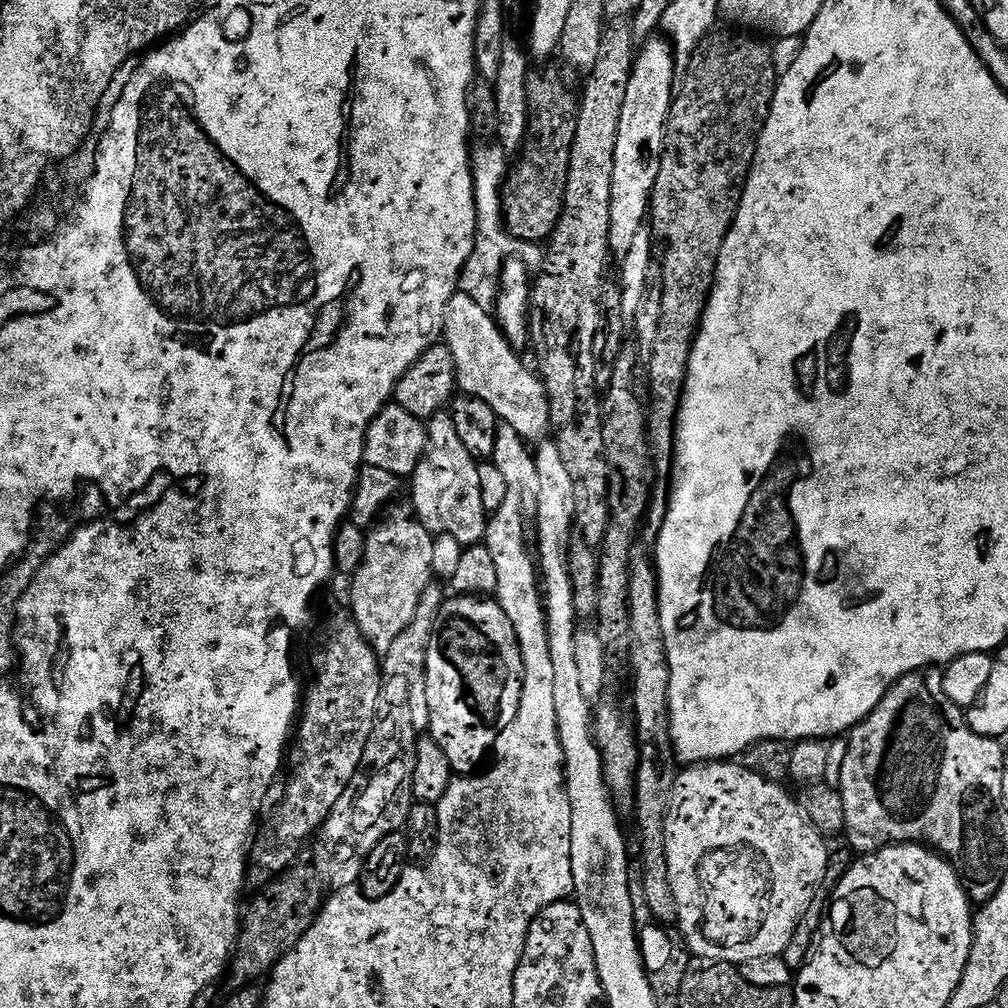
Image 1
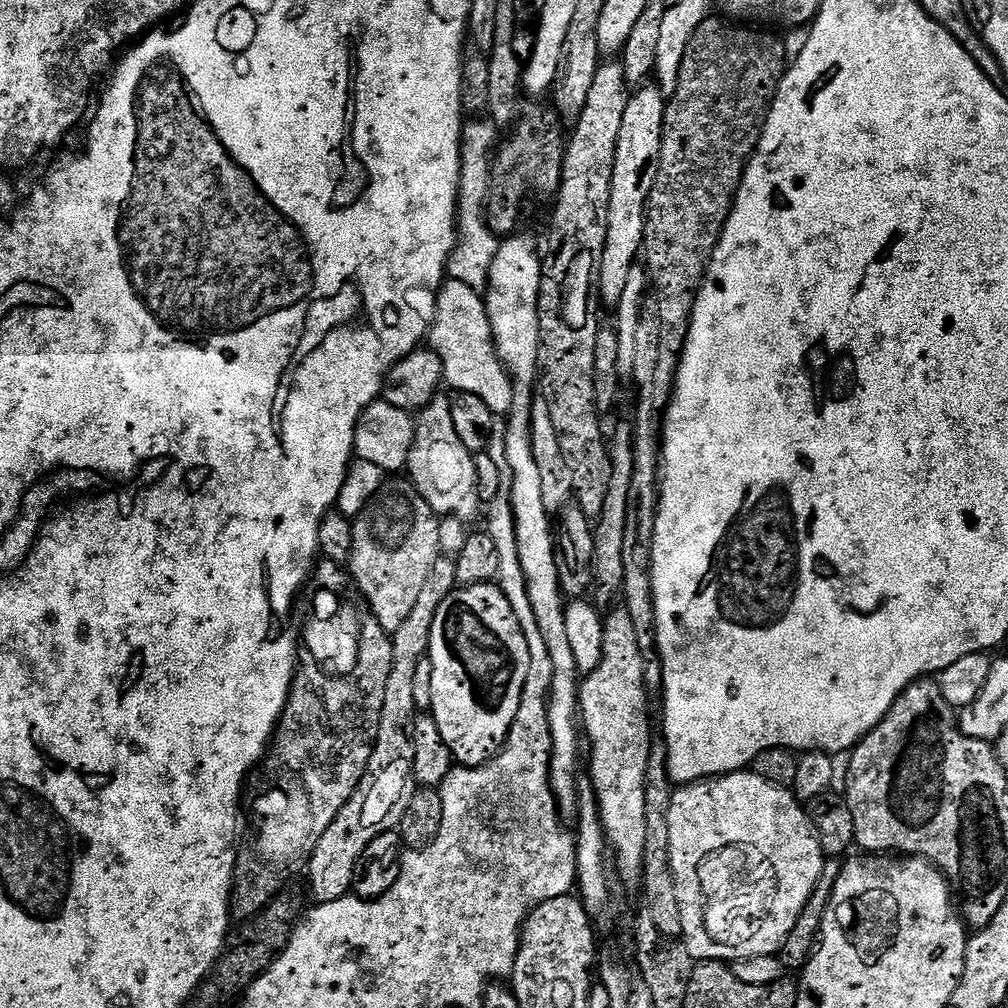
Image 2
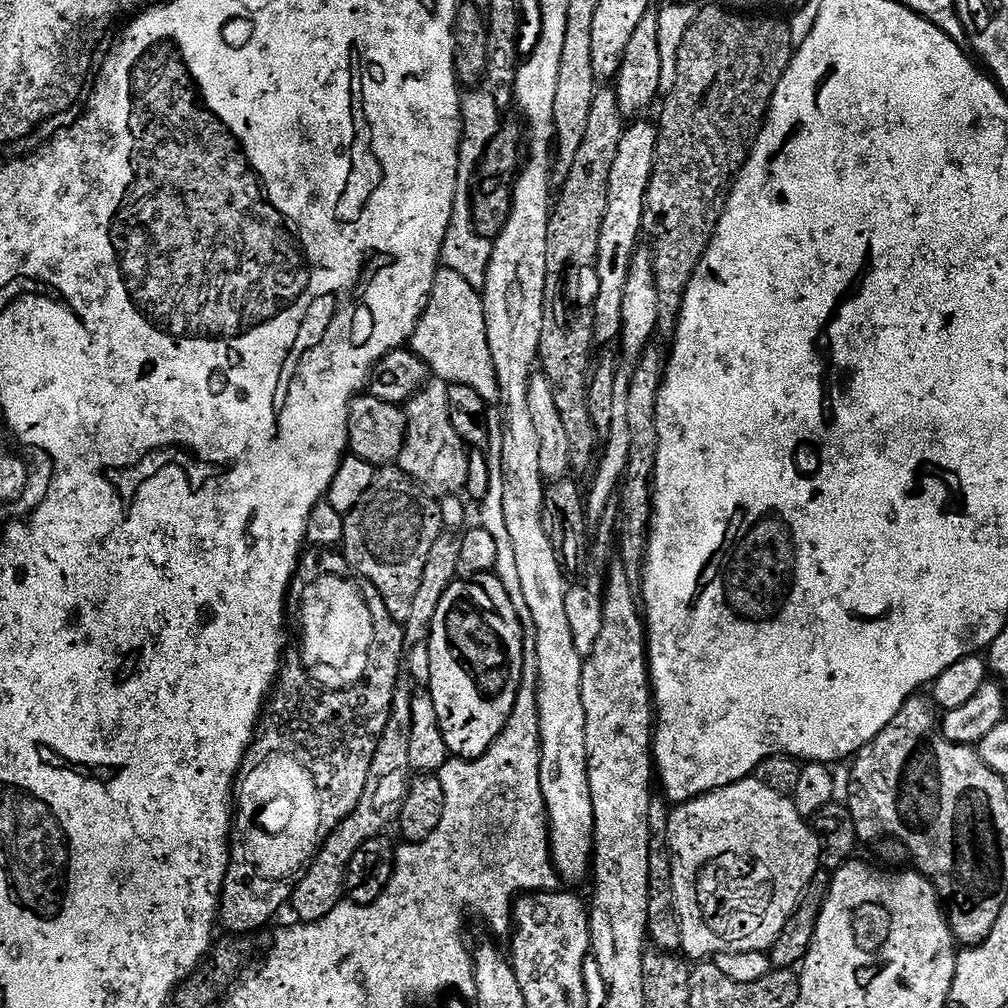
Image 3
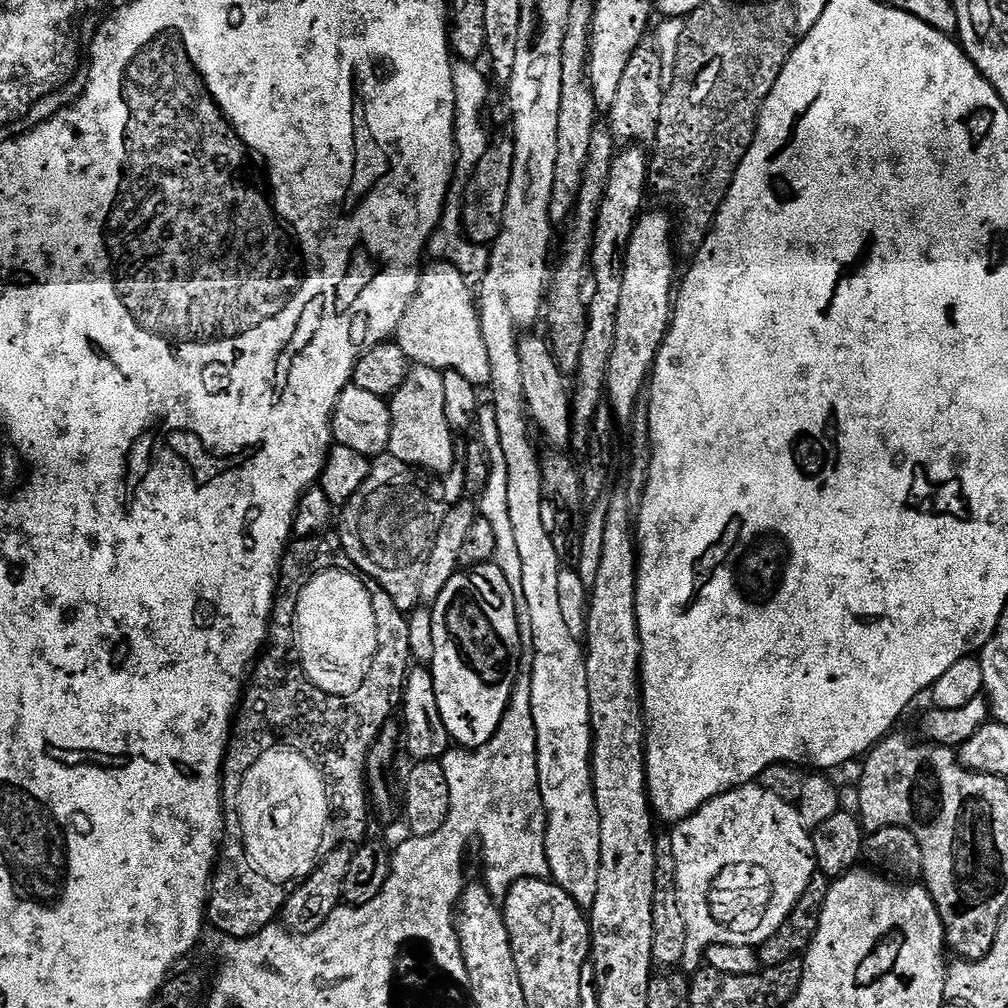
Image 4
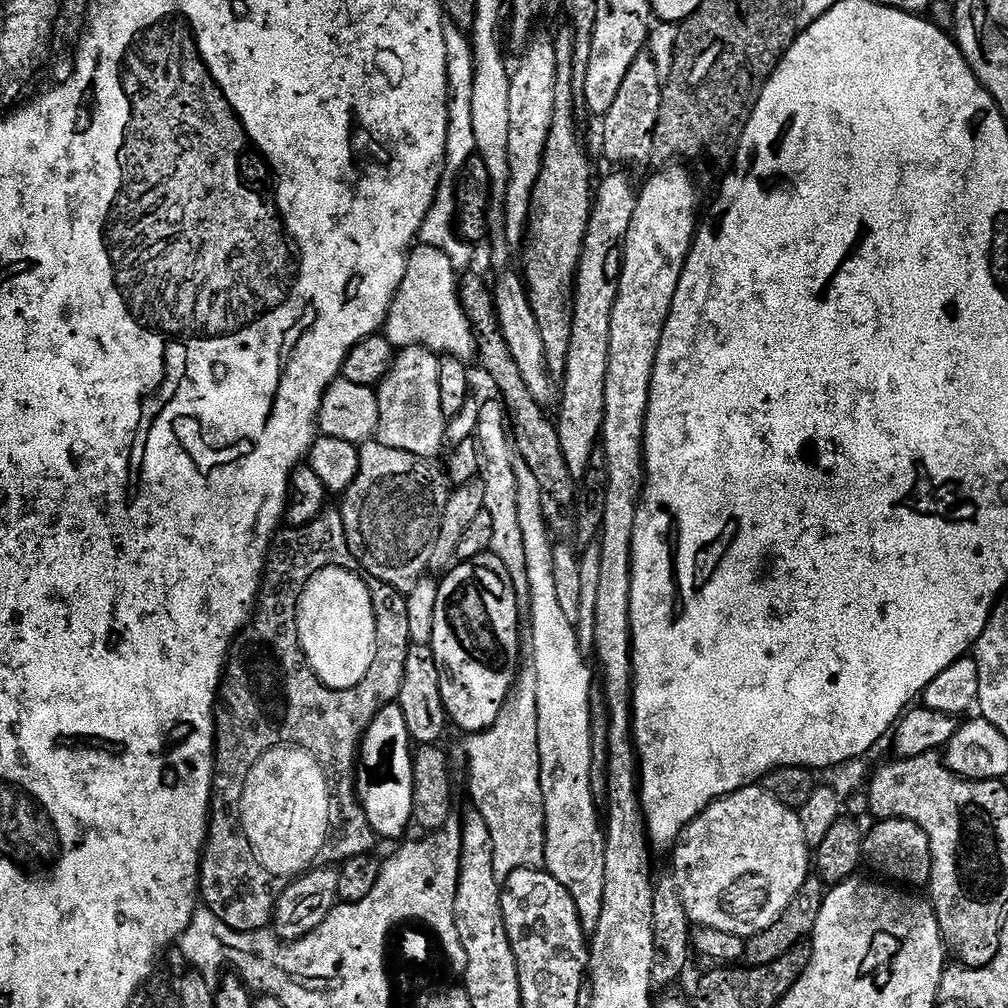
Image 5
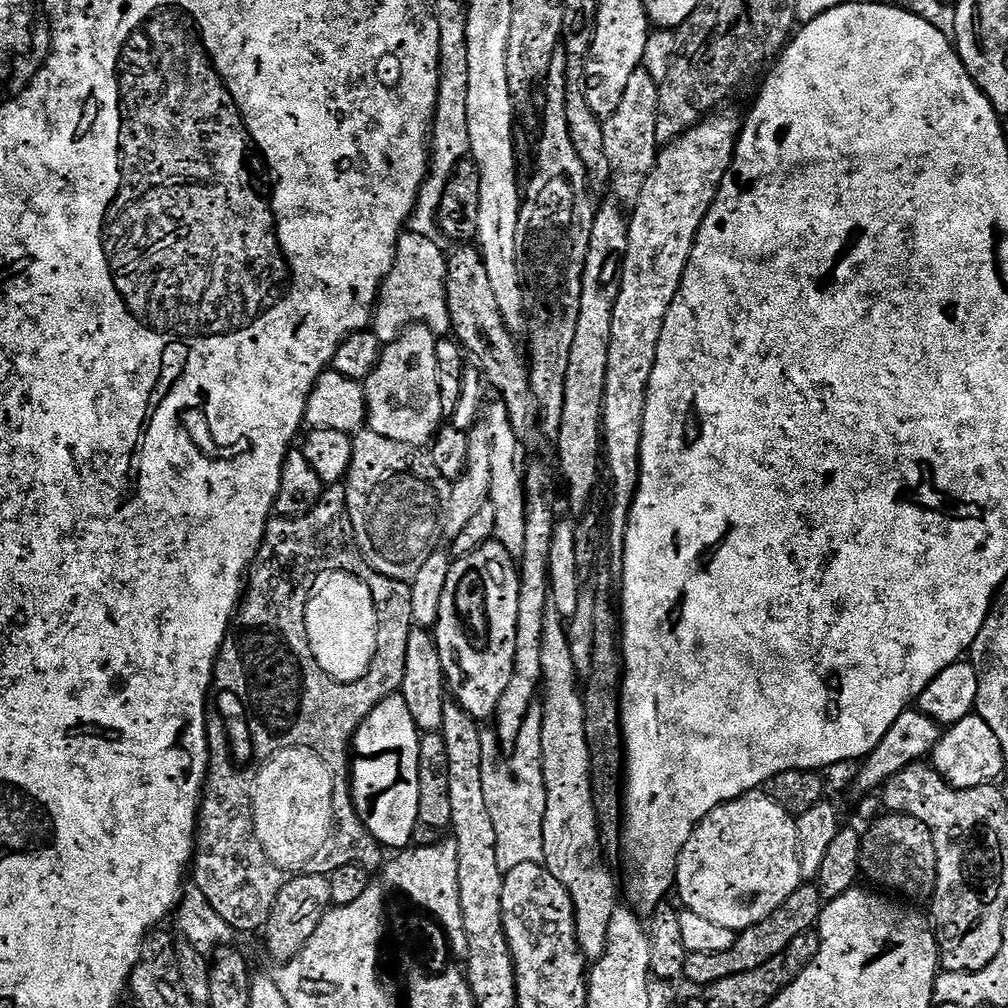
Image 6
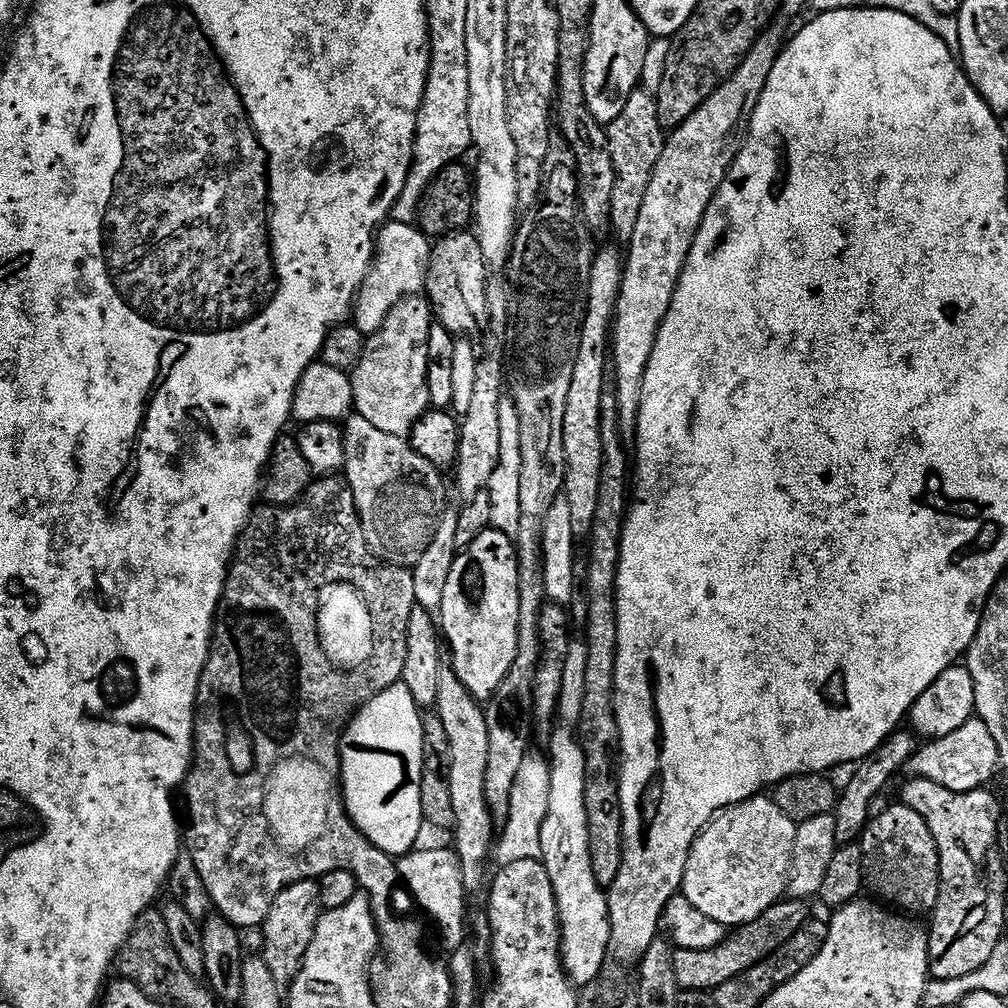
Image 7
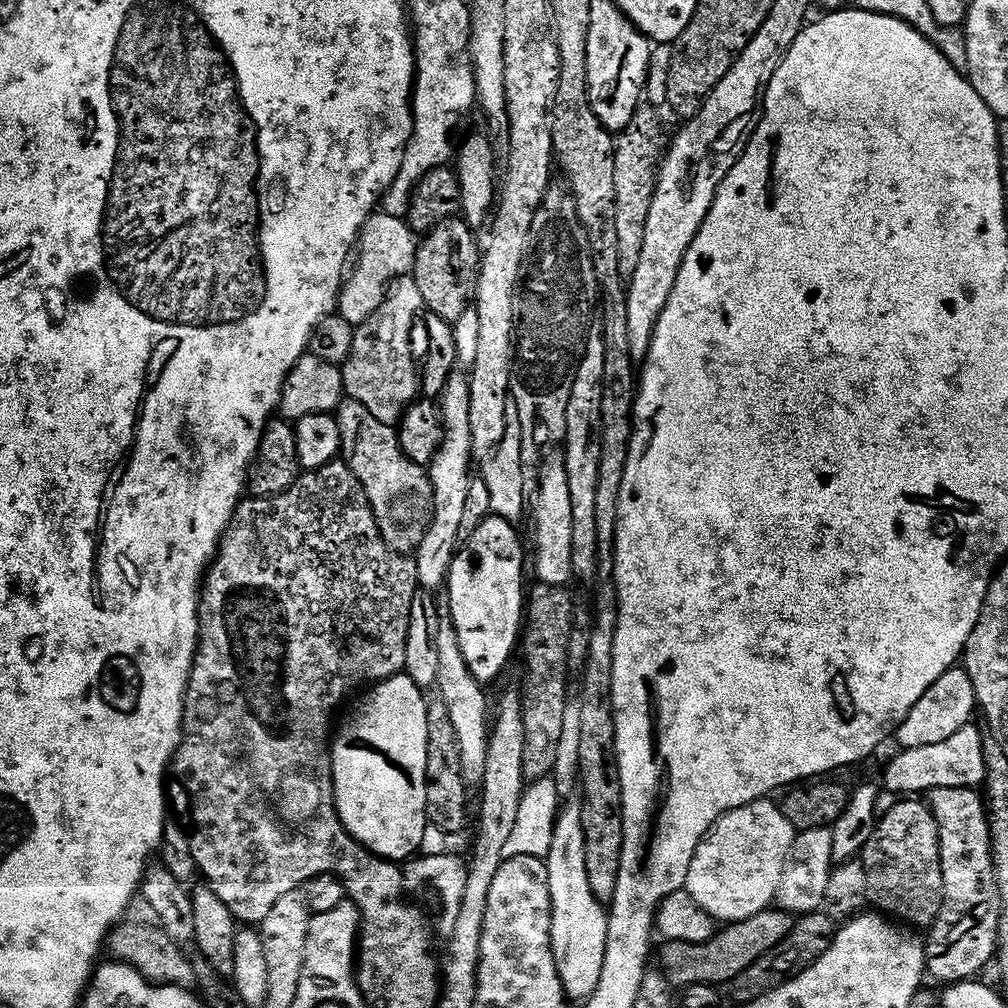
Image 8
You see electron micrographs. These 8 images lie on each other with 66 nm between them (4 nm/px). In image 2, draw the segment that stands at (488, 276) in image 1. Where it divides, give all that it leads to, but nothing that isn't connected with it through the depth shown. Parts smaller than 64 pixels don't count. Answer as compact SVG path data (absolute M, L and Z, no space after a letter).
M472 118L460 134L460 185L456 199L456 248L448 259L447 279L457 280L477 290L487 289L490 266L494 266L501 241L486 222L488 195L492 185L492 161L501 139L501 129L487 118Z

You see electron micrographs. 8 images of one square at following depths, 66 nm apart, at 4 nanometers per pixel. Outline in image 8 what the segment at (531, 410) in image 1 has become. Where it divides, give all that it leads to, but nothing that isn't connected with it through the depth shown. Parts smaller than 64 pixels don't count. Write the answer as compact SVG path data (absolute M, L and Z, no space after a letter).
M383 210L369 215L364 229L360 231L354 263L340 290L339 316L346 318L346 322L354 326L364 324L370 319L378 310L378 306L382 306L388 293L388 285L399 276L407 276L411 273L412 267L416 264L417 247L417 233L408 225L407 219L399 220L387 216Z

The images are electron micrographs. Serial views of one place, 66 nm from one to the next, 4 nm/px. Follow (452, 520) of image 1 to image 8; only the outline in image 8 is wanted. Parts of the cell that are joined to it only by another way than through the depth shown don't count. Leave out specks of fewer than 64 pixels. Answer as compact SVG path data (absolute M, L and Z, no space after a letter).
M399 276L388 285L382 306L356 328L350 358L342 365L347 399L362 402L383 424L399 425L404 413L421 395L418 360L412 357L412 327L416 324L416 315L424 311L416 277Z

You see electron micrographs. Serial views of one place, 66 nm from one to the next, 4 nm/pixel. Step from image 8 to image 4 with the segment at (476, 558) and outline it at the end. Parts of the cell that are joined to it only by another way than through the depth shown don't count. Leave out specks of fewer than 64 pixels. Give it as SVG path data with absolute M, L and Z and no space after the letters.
M495 562L474 564L456 572L454 578L450 578L450 582L446 582L446 590L442 590L442 594L438 594L436 603L431 605L430 611L432 613L432 629L434 630L434 658L430 665L430 671L434 678L434 694L438 698L439 713L442 714L442 721L446 724L446 730L451 739L459 747L465 750L481 748L486 742L490 742L490 738L498 730L498 726L508 709L516 675L520 672L520 638L522 629L518 626L518 618L514 614L514 594L510 594L510 585L506 583L506 574L502 574L502 570Z

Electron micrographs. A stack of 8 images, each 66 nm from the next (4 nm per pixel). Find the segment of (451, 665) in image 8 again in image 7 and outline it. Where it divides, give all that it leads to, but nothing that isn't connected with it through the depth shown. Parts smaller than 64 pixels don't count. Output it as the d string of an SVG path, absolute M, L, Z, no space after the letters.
M446 666L438 685L434 712L442 718L442 726L449 740L446 779L449 802L452 804L451 823L456 830L454 851L456 859L460 861L464 890L468 894L483 893L490 880L488 856L490 860L494 852L494 821L486 802L486 761L490 758L490 734L486 734L484 708L481 701L475 700L470 690L458 682L458 674L454 674L452 667Z

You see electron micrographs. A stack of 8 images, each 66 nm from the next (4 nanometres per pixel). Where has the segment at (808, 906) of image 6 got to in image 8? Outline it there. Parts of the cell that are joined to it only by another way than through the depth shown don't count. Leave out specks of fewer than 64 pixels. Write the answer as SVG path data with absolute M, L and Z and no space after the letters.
M773 906L765 912L754 914L754 918L746 918L737 924L721 927L705 944L667 941L660 952L659 971L663 972L676 990L692 988L696 984L731 985L732 981L738 978L738 974L742 974L742 970L750 970L750 966L758 962L758 958L770 954L774 946L781 944L790 934L790 930L794 930L796 922L797 917L793 913Z

